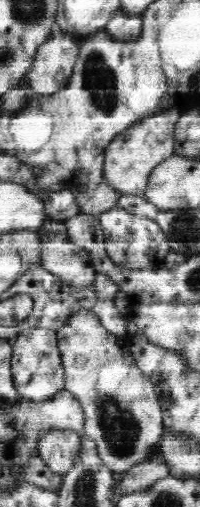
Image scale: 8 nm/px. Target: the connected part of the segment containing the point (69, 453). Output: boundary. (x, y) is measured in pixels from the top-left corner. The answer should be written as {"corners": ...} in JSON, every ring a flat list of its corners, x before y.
{"corners":[[49,430,41,434,38,456,55,474,65,474,80,457,80,434,71,430]]}

